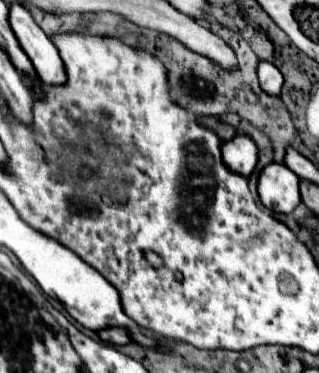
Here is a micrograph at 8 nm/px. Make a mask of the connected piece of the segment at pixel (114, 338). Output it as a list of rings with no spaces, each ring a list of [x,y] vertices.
[[[122,327],[100,329],[100,331],[98,331],[98,337],[100,337],[104,343],[110,343],[110,345],[126,345],[126,343],[130,343],[128,331],[124,331]]]

